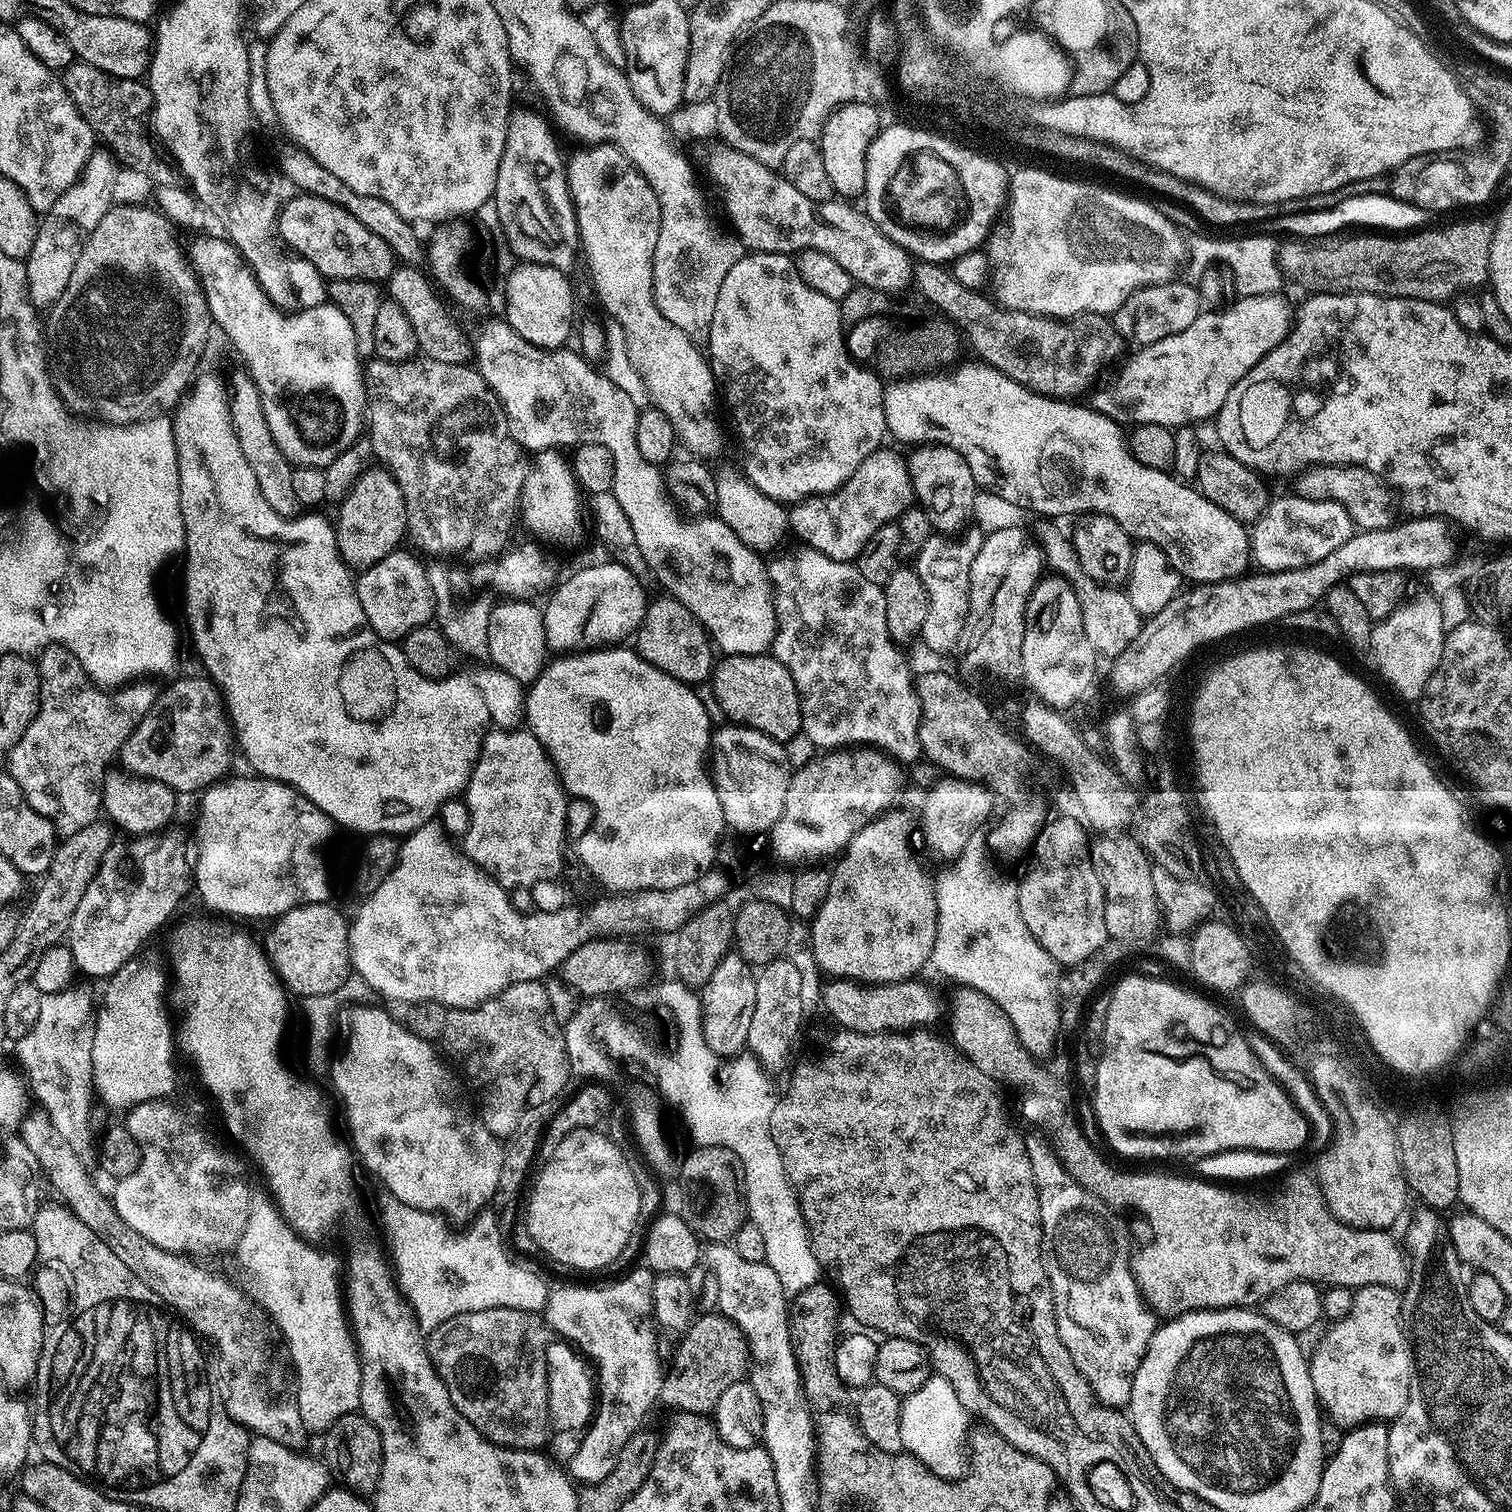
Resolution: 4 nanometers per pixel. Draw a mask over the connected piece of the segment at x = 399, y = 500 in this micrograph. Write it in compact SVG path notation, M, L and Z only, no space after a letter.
M369 466L362 478L354 482L350 494L339 501L340 513L334 519L336 545L340 557L353 570L363 570L382 562L386 554L401 547L400 539L405 539L408 530L406 502L398 482L383 466Z

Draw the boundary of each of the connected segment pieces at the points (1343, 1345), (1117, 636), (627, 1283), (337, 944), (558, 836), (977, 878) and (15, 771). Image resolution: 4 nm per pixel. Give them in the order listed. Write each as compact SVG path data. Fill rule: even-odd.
M1386 1286L1355 1289L1348 1314L1340 1320L1331 1321L1320 1345L1310 1352L1308 1369L1314 1382L1316 1399L1320 1401L1327 1419L1339 1424L1341 1429L1349 1430L1369 1422L1391 1422L1406 1406L1406 1398L1410 1398L1414 1362L1412 1346L1408 1342L1404 1325L1400 1323L1401 1299L1401 1293L1397 1289Z
M1040 522L1036 528L1036 534L1034 532L1034 540L1042 553L1043 563L1047 567L1049 564L1052 567L1049 569L1055 575L1063 576L1072 584L1082 610L1086 638L1090 638L1097 653L1101 657L1115 658L1118 654L1122 654L1122 650L1126 650L1126 646L1130 646L1130 642L1134 642L1134 638L1140 633L1142 617L1134 610L1134 606L1130 606L1127 591L1116 586L1101 586L1097 580L1090 578L1090 574L1082 570L1071 539L1065 533L1063 536L1052 524L1055 523Z
M639 1266L633 1270L629 1276L624 1276L621 1280L616 1280L613 1284L604 1284L601 1288L583 1288L580 1284L564 1284L561 1288L553 1287L548 1293L548 1301L544 1306L542 1313L544 1323L548 1325L549 1329L561 1341L567 1341L568 1344L575 1346L591 1363L594 1365L595 1375L598 1377L598 1403L595 1405L595 1413L591 1419L591 1423L587 1426L585 1440L580 1444L576 1454L567 1463L567 1471L569 1475L580 1484L593 1484L594 1482L601 1481L610 1474L610 1470L616 1465L619 1460L622 1446L626 1446L626 1440L633 1436L636 1432L641 1431L644 1420L644 1415L652 1408L652 1403L655 1405L660 1399L660 1387L664 1381L664 1373L666 1371L665 1361L660 1361L660 1344L656 1341L657 1329L654 1327L653 1312L652 1312L652 1281L654 1279L653 1273L647 1267Z
M332 902L303 904L275 917L272 926L268 944L266 940L266 950L277 975L284 980L285 987L291 993L301 992L304 996L319 998L336 992L347 982L352 968L348 953L350 920Z
M519 728L510 731L495 729L489 731L485 736L483 746L480 750L479 758L476 760L475 769L468 780L468 787L464 791L464 799L466 798L466 806L468 808L468 830L464 836L464 844L462 850L471 860L479 866L488 876L494 878L506 890L512 888L526 888L539 885L543 880L557 879L562 868L562 842L564 840L564 832L566 830L566 818L568 816L568 796L563 789L563 785L559 781L559 776L553 767L551 760L545 752L545 748L538 742L535 735L527 729Z
M944 866L940 873L935 873L934 887L936 890L936 937L934 938L934 950L932 951L931 967L936 967L942 975L948 980L953 980L953 985L973 988L979 992L984 992L994 1002L998 1002L998 1006L1002 1006L1002 1010L1006 1010L1006 1018L1010 1018L1010 1022L1014 1022L1014 1030L1018 1034L1018 1038L1022 1042L1022 1046L1026 1046L1026 1050L1031 1056L1037 1058L1045 1058L1052 1052L1052 1047L1056 1044L1056 1035L1060 1032L1060 1023L1062 1017L1060 1015L1060 996L1059 982L1062 975L1061 965L1056 963L1054 958L1050 958L1050 954L1046 954L1046 950L1042 950L1042 946L1038 942L1038 938L1034 938L1034 934L1030 934L1026 922L1022 922L1022 910L1018 903L1018 888L1015 883L1009 884L1000 876L995 876L992 872L980 868L977 872L967 872L964 868L952 868L956 866Z
M51 644L38 656L40 670L40 705L35 718L30 722L26 734L6 753L6 771L18 782L26 802L38 814L51 820L61 837L78 834L82 826L90 826L102 812L102 789L106 767L104 766L119 753L128 741L128 735L138 722L152 708L158 695L148 682L133 682L115 690L105 690L89 680L84 667L60 644Z

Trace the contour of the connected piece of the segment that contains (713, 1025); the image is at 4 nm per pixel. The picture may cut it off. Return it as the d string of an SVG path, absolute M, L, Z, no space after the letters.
M729 954L718 962L714 974L699 989L700 1026L710 1050L720 1058L731 1058L745 1051L750 1034L750 1021L754 1014L754 986L756 972L737 954Z

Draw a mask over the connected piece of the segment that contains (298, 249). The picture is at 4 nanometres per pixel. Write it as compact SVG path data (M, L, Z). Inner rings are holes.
M297 194L280 210L278 236L286 240L297 257L309 260L328 280L387 281L398 266L396 253L378 234L368 230L342 206L320 197Z

